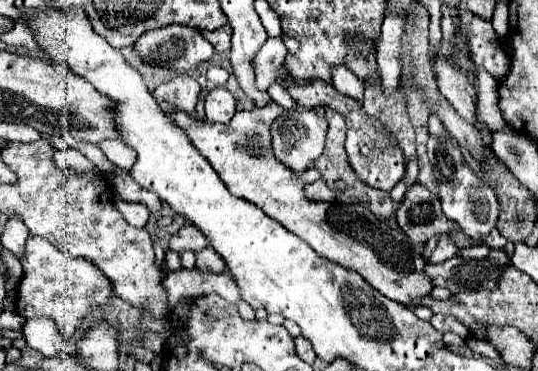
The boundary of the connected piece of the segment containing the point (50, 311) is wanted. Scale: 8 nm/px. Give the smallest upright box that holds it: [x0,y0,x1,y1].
[17,236,111,340]

